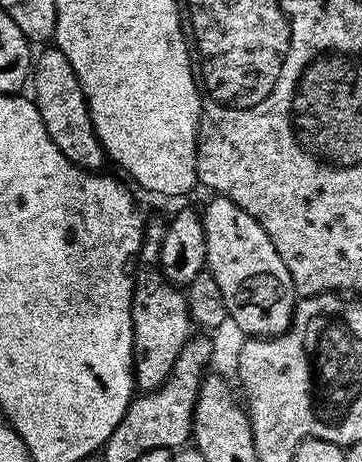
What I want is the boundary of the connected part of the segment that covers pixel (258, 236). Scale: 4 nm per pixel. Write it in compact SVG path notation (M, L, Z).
M214 195L213 201L201 212L201 221L205 230L205 241L207 242L207 254L205 262L207 270L219 282L219 290L223 293L223 302L227 302L229 320L237 323L237 328L249 338L268 338L270 336L281 336L293 320L293 310L299 299L296 290L293 288L293 279L283 266L283 258L279 258L279 250L267 238L263 226L247 214L235 202L231 202L225 196Z

